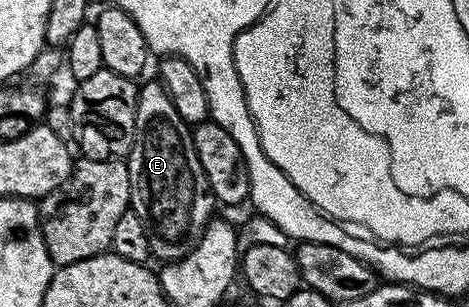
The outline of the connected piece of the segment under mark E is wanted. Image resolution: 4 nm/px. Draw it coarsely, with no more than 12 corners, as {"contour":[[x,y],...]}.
{"contour":[[164,83],[140,84],[129,206],[182,259],[215,200]]}

